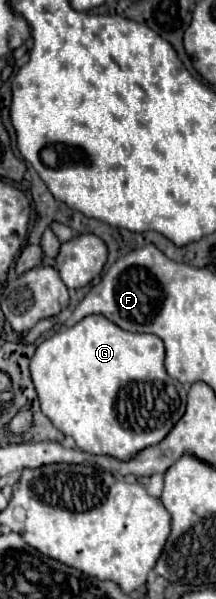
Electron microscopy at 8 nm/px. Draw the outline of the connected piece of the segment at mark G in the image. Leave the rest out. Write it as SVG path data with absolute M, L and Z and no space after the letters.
M88 315L82 321L78 321L74 327L60 329L52 337L44 339L36 347L34 357L30 359L30 375L32 375L32 383L34 383L34 389L36 389L36 395L38 395L40 409L52 421L52 425L58 431L62 431L64 435L72 437L74 443L82 451L98 453L98 455L112 455L112 457L122 459L122 461L130 459L132 455L136 455L136 451L140 451L144 447L150 447L150 445L160 443L166 437L166 433L174 427L174 423L184 415L184 409L186 409L186 389L184 389L184 385L180 381L172 379L166 373L166 369L164 369L164 343L162 343L162 339L156 337L156 335L150 335L150 333L130 333L130 331L124 331L124 329L116 327L112 321L104 319L104 315Z

